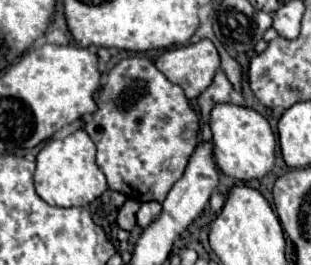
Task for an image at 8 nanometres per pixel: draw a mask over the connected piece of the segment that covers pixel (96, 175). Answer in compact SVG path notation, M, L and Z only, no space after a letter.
M78 129L64 139L50 139L40 149L40 153L36 155L34 187L36 193L48 205L58 205L58 207L88 205L108 189L106 177L96 165L96 147L84 129Z

